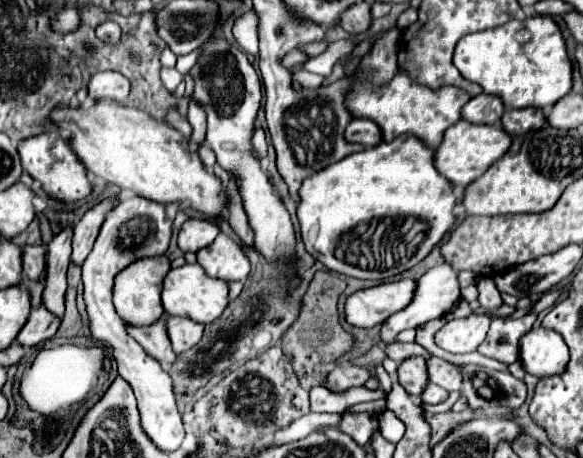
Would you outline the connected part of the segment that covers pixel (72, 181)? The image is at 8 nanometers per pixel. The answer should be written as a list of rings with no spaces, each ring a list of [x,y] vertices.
[[[47,131],[41,135],[35,135],[31,139],[23,139],[17,143],[17,151],[21,155],[21,165],[23,169],[41,183],[41,187],[55,199],[59,201],[79,201],[85,195],[91,193],[91,181],[87,179],[87,171],[73,155],[69,143],[65,143],[65,137],[59,135],[59,131]]]

